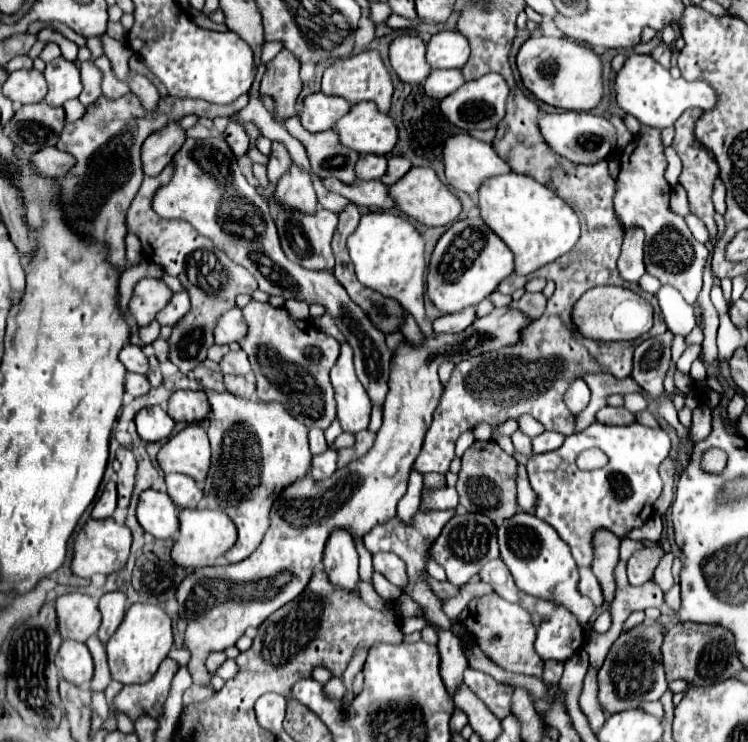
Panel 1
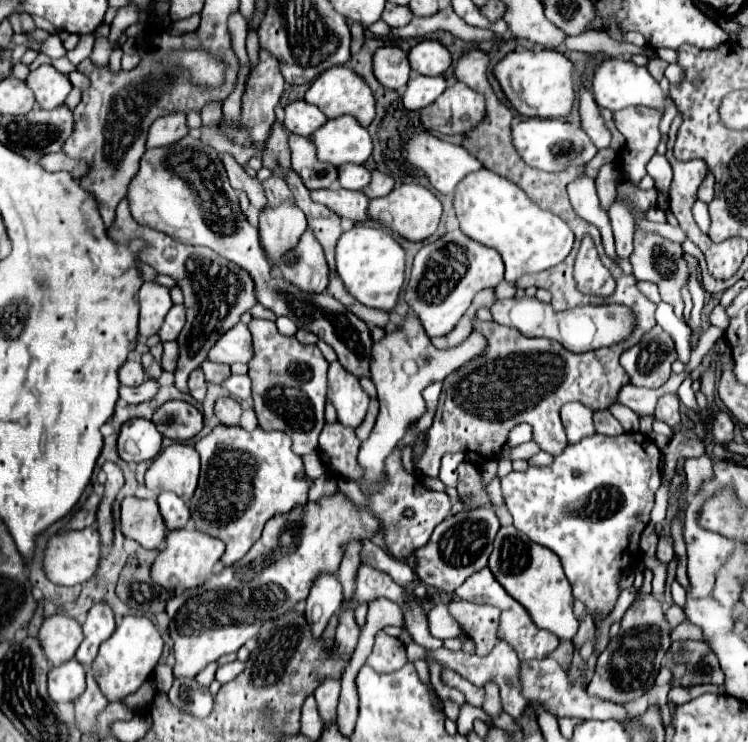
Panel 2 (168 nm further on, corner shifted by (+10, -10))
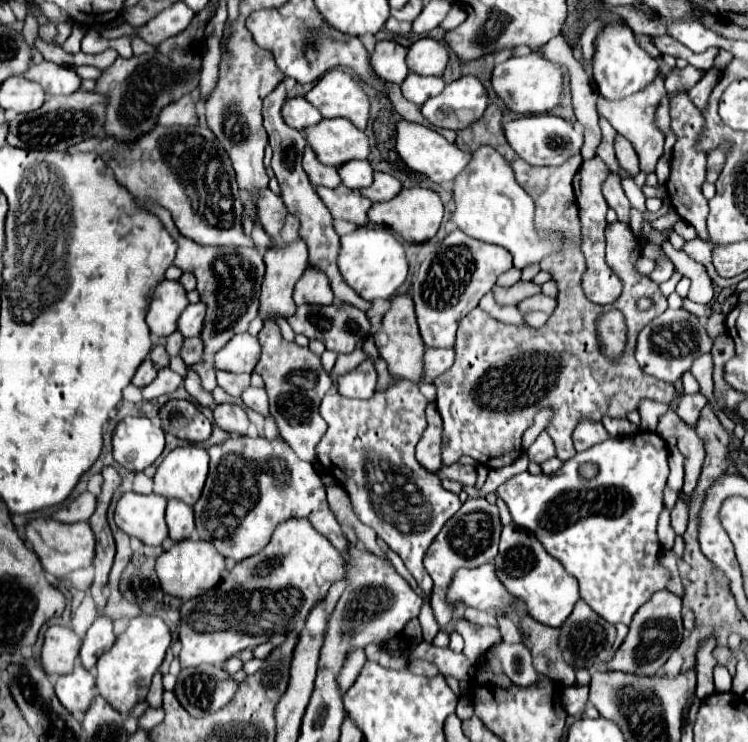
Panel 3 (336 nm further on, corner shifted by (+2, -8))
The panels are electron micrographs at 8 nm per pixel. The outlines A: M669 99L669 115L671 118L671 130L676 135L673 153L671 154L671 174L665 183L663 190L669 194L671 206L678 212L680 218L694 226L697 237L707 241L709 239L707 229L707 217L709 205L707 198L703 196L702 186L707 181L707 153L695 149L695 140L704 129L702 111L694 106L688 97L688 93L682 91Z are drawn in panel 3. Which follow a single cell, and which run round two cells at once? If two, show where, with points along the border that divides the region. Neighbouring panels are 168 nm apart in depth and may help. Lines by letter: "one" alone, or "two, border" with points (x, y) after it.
A: one

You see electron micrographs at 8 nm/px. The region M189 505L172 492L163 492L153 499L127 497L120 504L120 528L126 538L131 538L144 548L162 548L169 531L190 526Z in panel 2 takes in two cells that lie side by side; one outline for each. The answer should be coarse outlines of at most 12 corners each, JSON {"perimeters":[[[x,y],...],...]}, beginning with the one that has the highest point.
{"perimeters":[[[172,492],[156,496],[167,531],[191,524],[189,505]],[[127,497],[120,528],[144,548],[162,548],[167,528],[156,497]]]}

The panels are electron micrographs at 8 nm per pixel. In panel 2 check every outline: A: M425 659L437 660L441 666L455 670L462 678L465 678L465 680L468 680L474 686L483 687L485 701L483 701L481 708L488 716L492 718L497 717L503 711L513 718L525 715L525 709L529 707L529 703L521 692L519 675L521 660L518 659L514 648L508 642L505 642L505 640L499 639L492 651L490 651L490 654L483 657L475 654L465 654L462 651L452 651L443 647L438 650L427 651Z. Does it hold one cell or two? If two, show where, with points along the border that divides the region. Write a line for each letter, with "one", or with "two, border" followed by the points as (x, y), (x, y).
A: two, border (483, 687), (491, 680), (498, 687), (500, 705), (503, 710)

